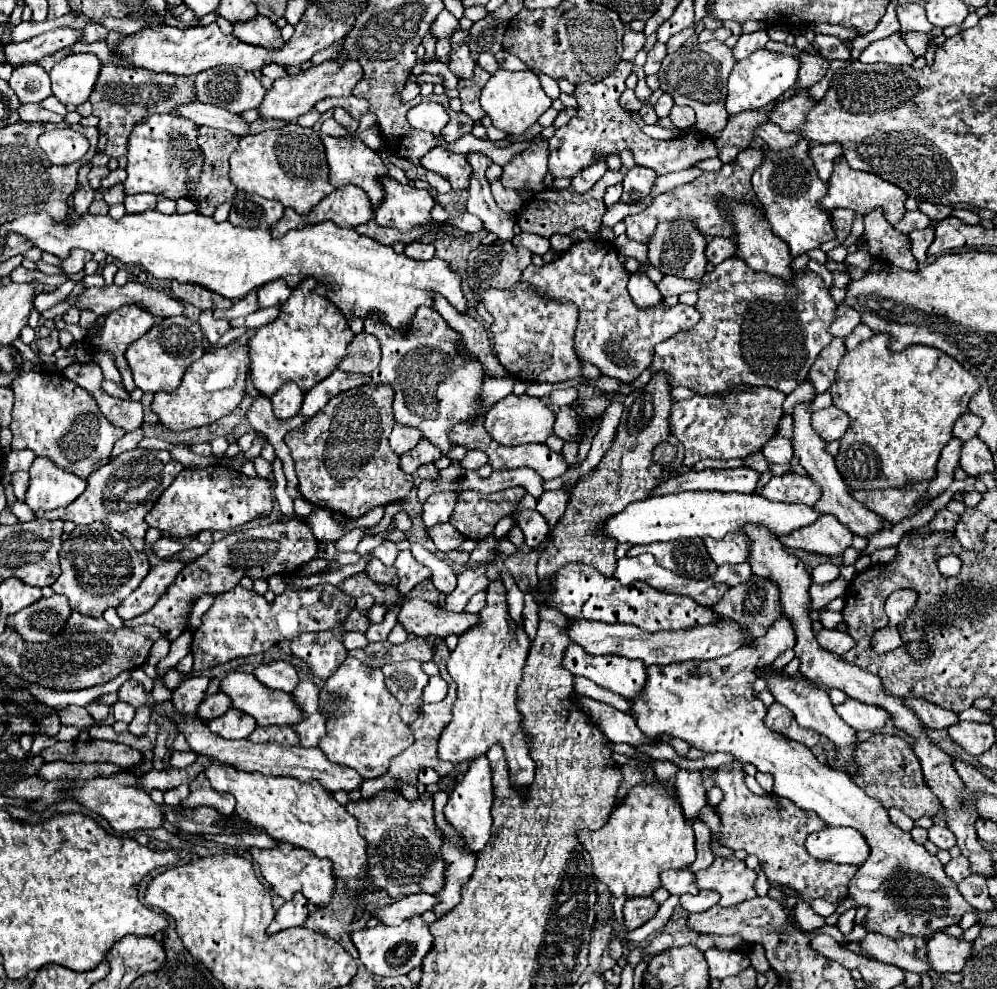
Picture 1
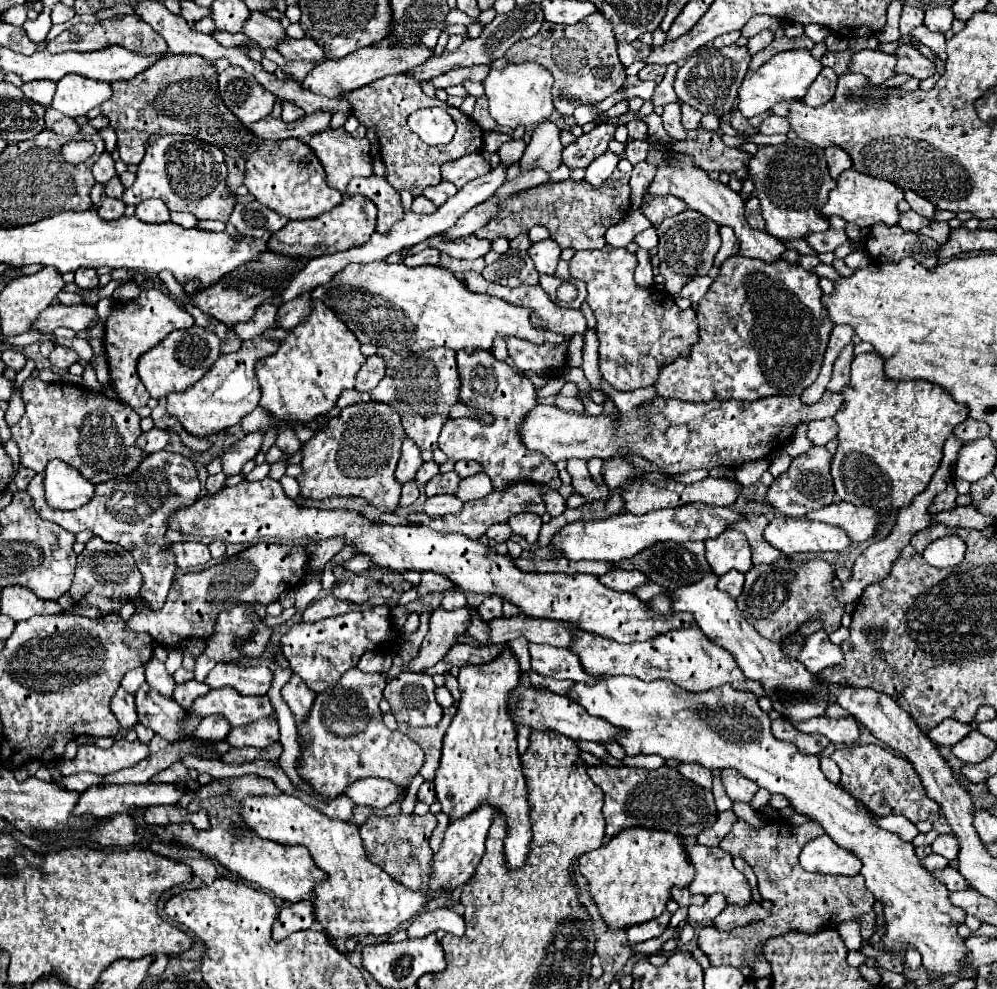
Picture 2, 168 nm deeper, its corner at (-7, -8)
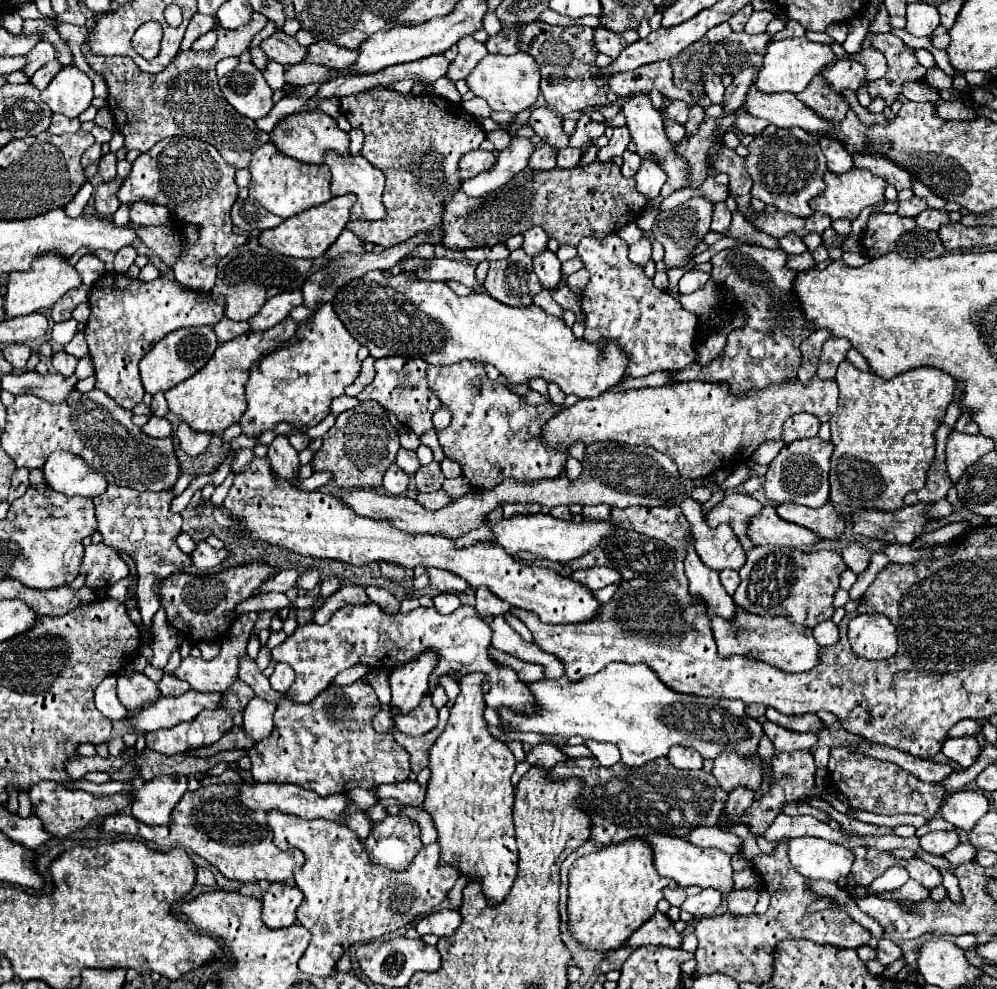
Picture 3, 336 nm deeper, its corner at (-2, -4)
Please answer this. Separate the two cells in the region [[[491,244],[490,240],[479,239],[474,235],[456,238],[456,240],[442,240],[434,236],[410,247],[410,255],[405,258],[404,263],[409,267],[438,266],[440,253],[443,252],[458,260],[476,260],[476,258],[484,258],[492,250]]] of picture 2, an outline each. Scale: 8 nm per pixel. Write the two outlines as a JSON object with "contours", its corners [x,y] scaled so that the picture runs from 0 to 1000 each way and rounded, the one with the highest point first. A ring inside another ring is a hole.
{"contours":[[[[475,238],[457,241],[457,243],[443,243],[439,239],[435,239],[421,247],[414,248],[410,254],[418,256],[426,251],[438,251],[441,256],[446,255],[449,259],[459,263],[477,263],[477,261],[485,261],[493,253],[492,247],[491,243],[480,242]]],[[[426,251],[424,254],[418,256],[411,256],[406,261],[406,267],[410,270],[418,270],[423,268],[435,268],[439,269],[441,253],[438,251]]]]}

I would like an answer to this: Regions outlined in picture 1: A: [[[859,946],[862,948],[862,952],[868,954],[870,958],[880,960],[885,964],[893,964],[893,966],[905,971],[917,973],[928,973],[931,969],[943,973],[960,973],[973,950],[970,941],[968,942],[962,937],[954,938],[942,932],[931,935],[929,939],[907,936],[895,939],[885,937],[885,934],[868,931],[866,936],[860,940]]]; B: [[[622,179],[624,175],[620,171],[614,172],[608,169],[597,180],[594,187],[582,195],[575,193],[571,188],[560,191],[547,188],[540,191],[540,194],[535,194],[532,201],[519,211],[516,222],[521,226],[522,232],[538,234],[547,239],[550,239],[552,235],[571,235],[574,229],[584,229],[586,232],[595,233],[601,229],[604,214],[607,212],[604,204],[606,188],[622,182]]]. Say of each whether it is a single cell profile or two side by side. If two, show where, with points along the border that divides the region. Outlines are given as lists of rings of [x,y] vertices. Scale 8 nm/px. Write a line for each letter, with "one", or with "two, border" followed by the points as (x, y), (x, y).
A: two, border (927, 939), (926, 961), (931, 968)
B: one

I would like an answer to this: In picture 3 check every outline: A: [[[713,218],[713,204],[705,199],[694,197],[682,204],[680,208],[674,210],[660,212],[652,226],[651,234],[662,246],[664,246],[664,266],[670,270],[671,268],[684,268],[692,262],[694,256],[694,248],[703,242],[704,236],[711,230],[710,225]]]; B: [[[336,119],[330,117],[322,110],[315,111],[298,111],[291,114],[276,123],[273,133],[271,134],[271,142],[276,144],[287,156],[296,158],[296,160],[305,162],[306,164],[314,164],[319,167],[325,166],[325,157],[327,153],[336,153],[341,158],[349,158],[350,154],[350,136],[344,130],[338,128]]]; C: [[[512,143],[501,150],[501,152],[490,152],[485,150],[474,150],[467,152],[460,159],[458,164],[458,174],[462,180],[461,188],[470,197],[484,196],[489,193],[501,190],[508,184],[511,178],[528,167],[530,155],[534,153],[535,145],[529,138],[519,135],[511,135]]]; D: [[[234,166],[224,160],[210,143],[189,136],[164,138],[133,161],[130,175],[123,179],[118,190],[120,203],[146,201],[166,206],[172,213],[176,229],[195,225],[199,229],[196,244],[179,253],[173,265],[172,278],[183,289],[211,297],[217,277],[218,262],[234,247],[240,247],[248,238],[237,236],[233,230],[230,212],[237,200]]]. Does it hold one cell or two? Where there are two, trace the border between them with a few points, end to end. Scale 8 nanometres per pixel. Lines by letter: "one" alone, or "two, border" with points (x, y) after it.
A: one
B: one
C: two, border (497, 153), (493, 163), (487, 169), (463, 181)
D: one

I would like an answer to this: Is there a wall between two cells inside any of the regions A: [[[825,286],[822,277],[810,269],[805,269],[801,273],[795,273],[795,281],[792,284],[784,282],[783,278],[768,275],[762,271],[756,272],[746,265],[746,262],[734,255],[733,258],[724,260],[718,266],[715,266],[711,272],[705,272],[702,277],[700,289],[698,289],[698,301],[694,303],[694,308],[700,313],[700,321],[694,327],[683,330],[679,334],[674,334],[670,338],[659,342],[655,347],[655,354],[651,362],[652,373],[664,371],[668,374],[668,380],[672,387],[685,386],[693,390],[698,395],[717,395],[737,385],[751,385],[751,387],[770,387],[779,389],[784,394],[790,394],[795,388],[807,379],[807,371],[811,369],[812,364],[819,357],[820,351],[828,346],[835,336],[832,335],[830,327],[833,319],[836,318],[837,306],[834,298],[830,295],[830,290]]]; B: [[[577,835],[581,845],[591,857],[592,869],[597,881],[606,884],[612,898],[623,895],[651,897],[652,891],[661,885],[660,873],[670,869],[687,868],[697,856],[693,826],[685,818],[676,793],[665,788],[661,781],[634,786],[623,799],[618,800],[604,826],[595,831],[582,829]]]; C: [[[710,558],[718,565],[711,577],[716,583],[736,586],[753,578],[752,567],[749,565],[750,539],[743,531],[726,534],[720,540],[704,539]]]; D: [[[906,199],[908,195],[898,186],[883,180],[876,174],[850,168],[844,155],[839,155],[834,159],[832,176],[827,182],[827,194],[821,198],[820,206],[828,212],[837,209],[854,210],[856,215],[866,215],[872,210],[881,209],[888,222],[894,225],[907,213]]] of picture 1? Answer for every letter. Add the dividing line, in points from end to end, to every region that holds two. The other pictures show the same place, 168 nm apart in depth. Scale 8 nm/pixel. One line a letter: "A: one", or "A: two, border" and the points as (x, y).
A: one
B: one
C: two, border (746, 562), (726, 562), (719, 567)
D: one

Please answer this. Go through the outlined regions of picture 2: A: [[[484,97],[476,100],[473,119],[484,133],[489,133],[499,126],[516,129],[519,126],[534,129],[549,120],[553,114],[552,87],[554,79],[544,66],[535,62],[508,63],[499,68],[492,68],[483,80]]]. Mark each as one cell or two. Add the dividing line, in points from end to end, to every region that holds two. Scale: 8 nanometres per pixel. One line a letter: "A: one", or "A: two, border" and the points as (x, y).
A: two, border (484, 97), (487, 101), (488, 112), (497, 123)

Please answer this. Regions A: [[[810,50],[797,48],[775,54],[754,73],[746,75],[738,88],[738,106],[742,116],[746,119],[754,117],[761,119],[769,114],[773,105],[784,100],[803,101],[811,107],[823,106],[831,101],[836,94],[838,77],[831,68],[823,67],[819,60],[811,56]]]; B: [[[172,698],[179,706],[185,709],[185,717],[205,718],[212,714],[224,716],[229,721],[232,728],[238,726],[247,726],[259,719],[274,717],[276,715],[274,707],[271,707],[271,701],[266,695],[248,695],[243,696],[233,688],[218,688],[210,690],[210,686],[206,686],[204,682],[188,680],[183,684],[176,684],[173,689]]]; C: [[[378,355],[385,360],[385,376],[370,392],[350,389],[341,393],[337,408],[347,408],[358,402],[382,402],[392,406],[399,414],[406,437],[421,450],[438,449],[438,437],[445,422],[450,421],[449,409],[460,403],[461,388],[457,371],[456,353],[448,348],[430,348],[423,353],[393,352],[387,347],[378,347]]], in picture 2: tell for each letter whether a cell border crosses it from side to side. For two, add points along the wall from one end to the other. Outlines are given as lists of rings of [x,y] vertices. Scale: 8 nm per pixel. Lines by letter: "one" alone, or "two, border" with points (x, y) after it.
A: two, border (823, 67), (806, 90), (802, 100)
B: two, border (210, 691), (197, 697), (185, 709)
C: one

